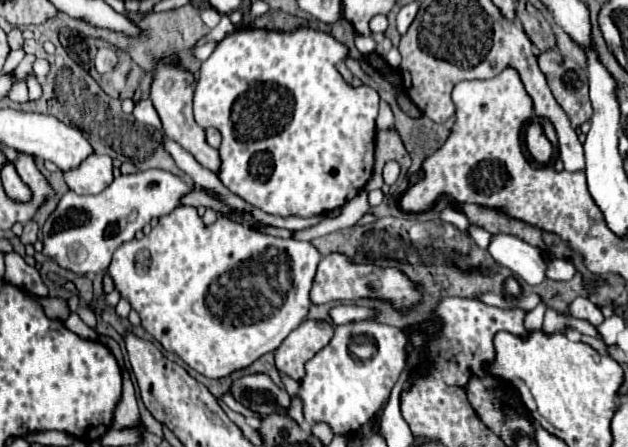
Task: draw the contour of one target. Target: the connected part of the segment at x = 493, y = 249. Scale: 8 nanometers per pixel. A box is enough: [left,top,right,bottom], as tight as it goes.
[488,235,546,285]

